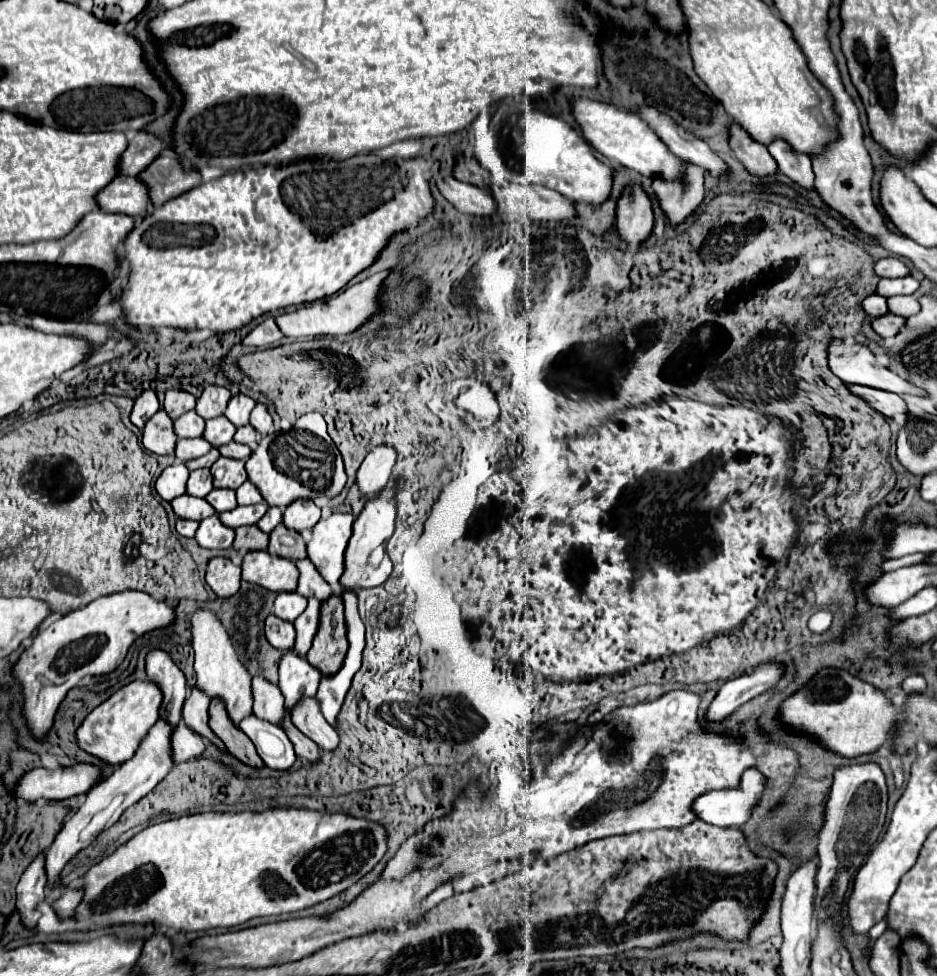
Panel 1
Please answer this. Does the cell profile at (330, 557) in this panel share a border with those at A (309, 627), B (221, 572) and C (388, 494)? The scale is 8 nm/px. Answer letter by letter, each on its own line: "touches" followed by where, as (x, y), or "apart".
A: apart
B: apart
C: touches (344, 555)

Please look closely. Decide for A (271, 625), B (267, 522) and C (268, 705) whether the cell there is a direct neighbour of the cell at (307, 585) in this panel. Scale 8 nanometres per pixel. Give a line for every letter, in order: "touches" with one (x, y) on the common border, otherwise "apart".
A: apart
B: apart
C: apart

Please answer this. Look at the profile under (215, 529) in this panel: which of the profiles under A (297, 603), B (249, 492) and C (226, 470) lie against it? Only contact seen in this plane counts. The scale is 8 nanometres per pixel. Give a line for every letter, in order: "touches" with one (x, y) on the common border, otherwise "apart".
A: apart
B: apart
C: apart

